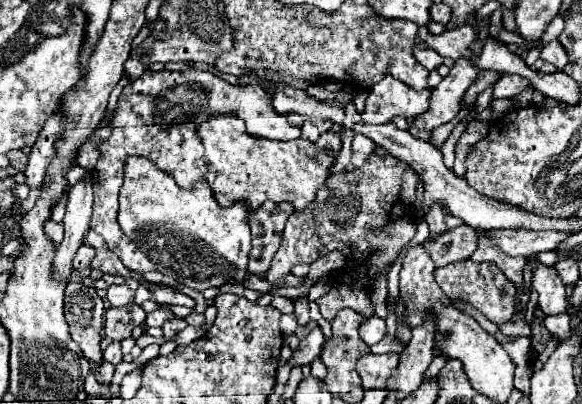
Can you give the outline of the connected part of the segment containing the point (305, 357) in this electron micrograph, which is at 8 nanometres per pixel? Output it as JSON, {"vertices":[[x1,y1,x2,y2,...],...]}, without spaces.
{"vertices":[[316,325,310,335,300,341,298,345,298,353,294,357,294,363,296,365,306,365,306,363,312,363,318,355,320,355,320,349,322,349,322,343,324,343,324,333,322,333,322,327]]}

